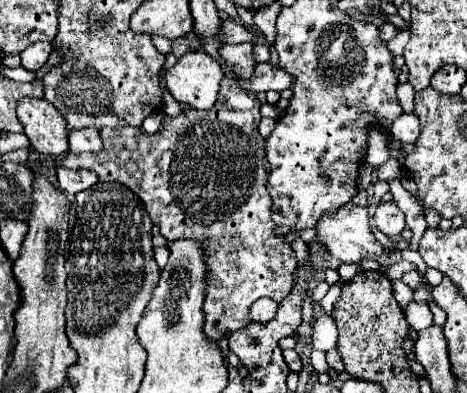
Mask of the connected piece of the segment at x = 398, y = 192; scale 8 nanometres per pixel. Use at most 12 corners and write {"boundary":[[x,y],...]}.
{"boundary":[[389,180],[393,202],[413,230],[411,250],[427,228],[423,208],[401,182]]}

